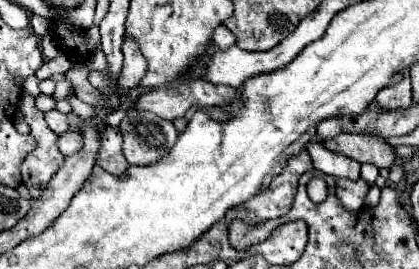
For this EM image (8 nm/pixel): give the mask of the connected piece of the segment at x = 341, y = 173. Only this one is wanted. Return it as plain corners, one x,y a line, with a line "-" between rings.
317,137
307,145
307,153
313,161
313,167
319,169
321,173
327,173
333,177
349,177
349,179
359,177
359,163
357,161
349,159
347,155
339,155
335,151
327,151
319,143

